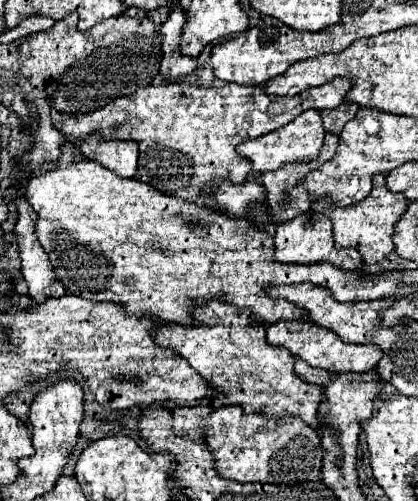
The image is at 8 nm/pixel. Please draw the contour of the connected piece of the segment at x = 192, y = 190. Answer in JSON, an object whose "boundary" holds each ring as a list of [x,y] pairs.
{"boundary":[[[334,78],[332,82],[316,88],[308,88],[298,96],[284,96],[284,98],[272,98],[264,94],[256,86],[240,86],[240,84],[222,84],[212,88],[194,88],[194,86],[182,86],[182,84],[168,84],[168,86],[146,86],[136,90],[130,96],[122,96],[106,104],[104,108],[96,112],[88,112],[84,116],[64,116],[52,108],[52,120],[56,128],[60,128],[70,142],[84,140],[88,132],[98,132],[104,138],[116,138],[116,140],[136,140],[139,144],[139,159],[136,178],[140,182],[146,182],[154,186],[156,190],[182,198],[186,202],[200,204],[202,192],[212,186],[214,182],[220,184],[222,180],[230,180],[232,184],[242,184],[248,180],[252,172],[252,162],[236,152],[236,146],[244,140],[264,136],[272,130],[278,130],[292,122],[298,114],[304,110],[316,108],[316,110],[330,110],[340,106],[346,100],[348,90],[352,88],[352,82],[348,78]]]}

